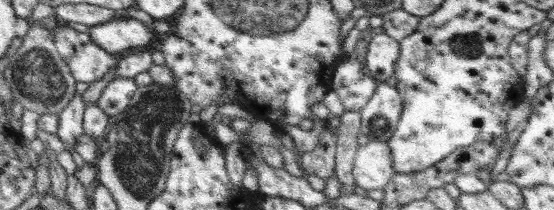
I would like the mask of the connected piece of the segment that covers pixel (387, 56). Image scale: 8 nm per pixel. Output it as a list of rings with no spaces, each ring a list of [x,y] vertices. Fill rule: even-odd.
[[[384,33],[375,34],[368,45],[365,72],[375,81],[386,82],[395,75],[398,59],[399,43]]]

